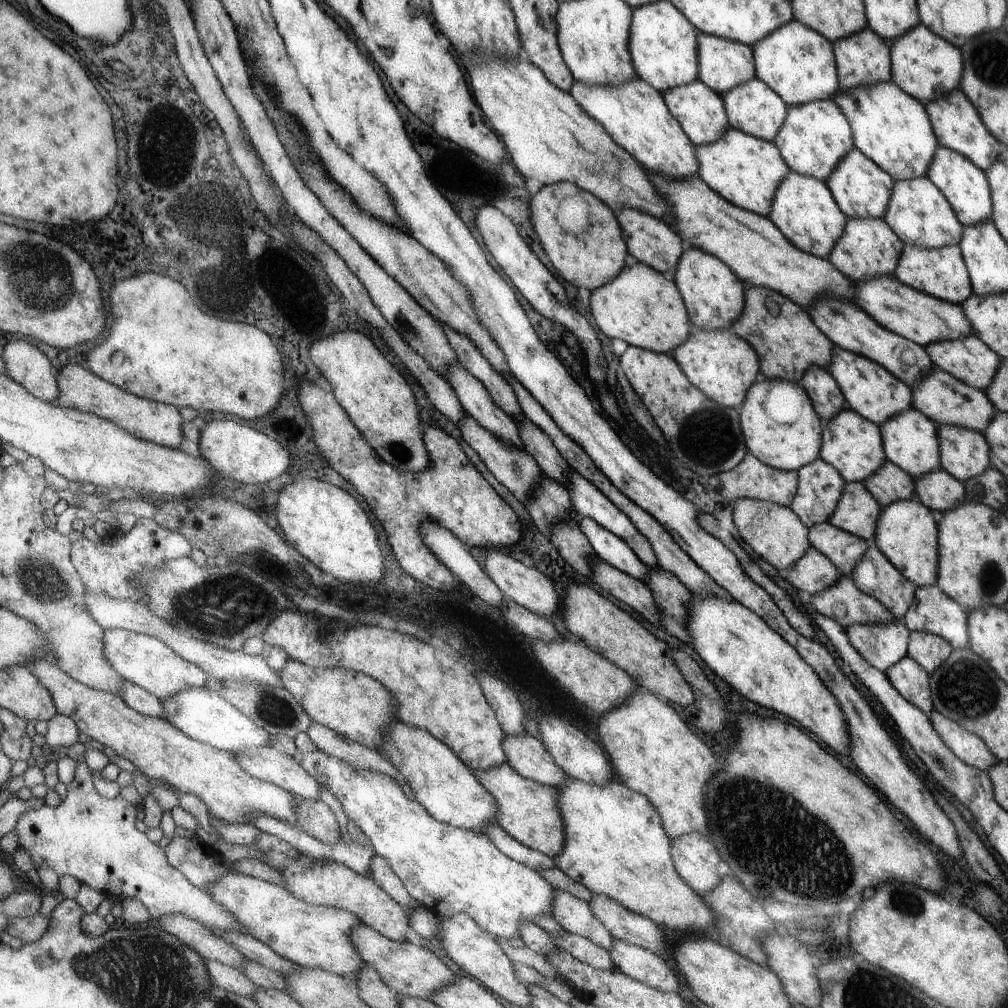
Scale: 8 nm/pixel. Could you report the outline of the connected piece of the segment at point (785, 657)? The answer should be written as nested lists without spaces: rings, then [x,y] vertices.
[[[711,595],[708,597],[692,596],[688,604],[687,631],[690,633],[690,645],[703,661],[722,680],[738,690],[744,698],[756,702],[760,706],[770,708],[778,714],[790,716],[802,728],[808,728],[808,732],[812,732],[822,743],[828,744],[828,748],[832,748],[844,760],[848,760],[846,755],[849,754],[851,740],[848,734],[847,720],[839,700],[836,700],[831,689],[823,683],[823,680],[816,674],[815,669],[803,660],[799,651],[787,640],[784,640],[784,637],[781,637],[763,617],[758,616],[738,601]]]

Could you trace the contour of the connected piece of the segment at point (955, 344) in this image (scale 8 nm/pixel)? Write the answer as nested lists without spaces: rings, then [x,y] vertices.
[[[968,335],[951,341],[938,341],[924,348],[927,349],[928,356],[931,356],[936,368],[942,369],[984,392],[987,392],[987,388],[991,387],[992,379],[998,375],[998,370],[1002,367],[1003,358],[999,353],[994,352],[976,335]]]

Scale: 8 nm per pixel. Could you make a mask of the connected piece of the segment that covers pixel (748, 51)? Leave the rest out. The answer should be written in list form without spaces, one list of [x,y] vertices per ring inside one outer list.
[[[699,33],[699,77],[698,80],[714,89],[716,93],[731,91],[734,86],[756,77],[754,48],[747,44],[722,37]]]

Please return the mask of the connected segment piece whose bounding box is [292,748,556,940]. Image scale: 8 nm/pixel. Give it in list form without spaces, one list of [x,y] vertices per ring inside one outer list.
[[[296,749],[292,755],[312,778],[317,780],[320,788],[326,786],[342,804],[350,821],[354,821],[373,845],[375,854],[383,856],[395,873],[401,878],[406,890],[418,904],[422,904],[440,917],[450,919],[452,915],[466,913],[494,937],[508,940],[518,933],[519,920],[532,921],[536,915],[550,915],[554,910],[556,890],[538,870],[530,868],[503,852],[500,852],[488,835],[482,830],[473,831],[455,827],[433,817],[416,800],[409,800],[402,791],[402,782],[391,776],[372,771],[356,769],[347,761],[329,755],[320,749],[302,752]]]

